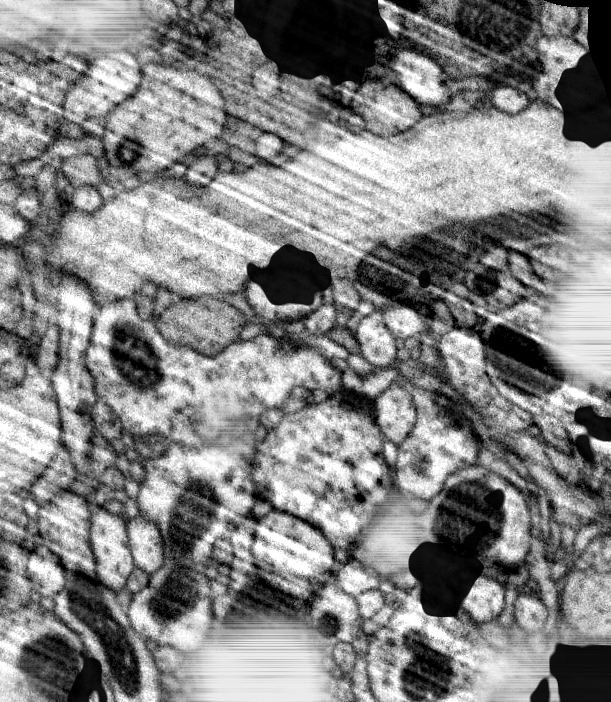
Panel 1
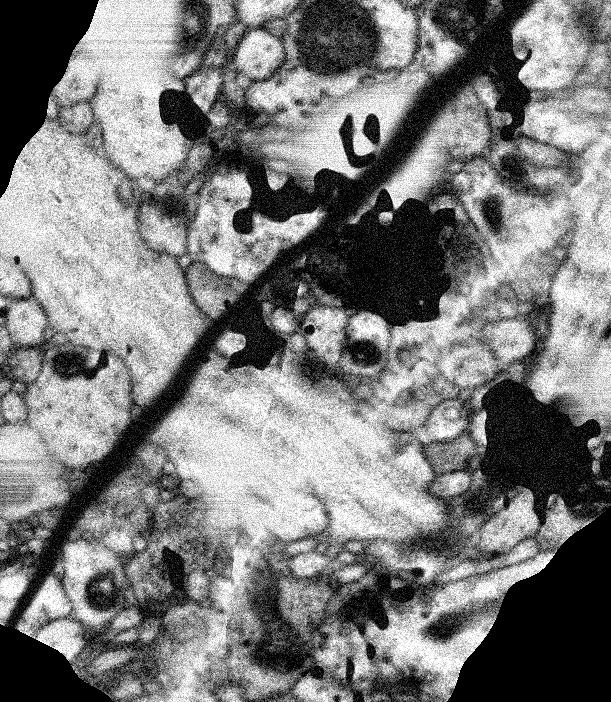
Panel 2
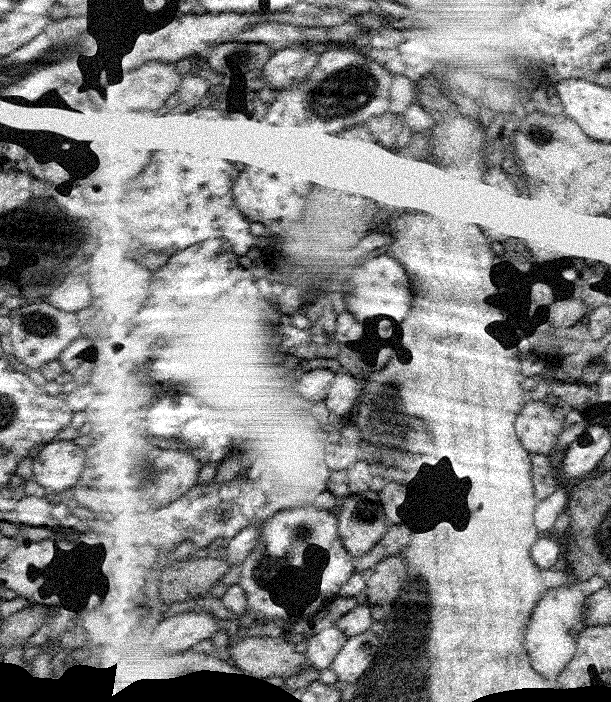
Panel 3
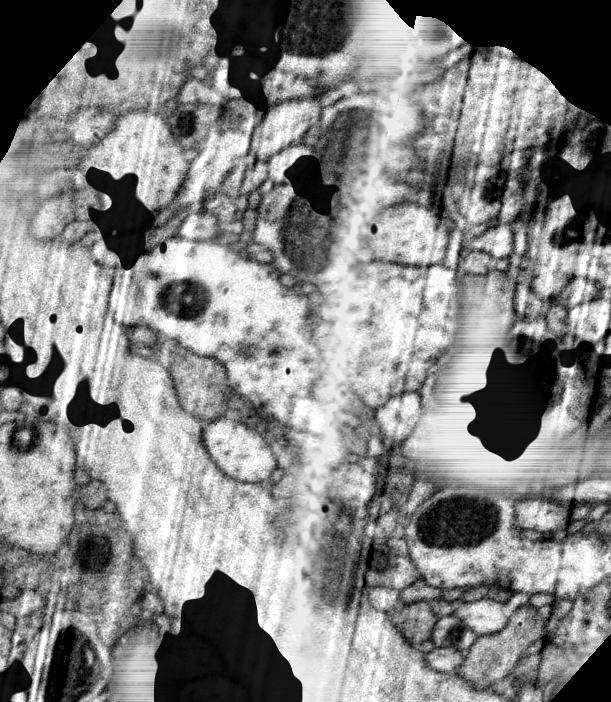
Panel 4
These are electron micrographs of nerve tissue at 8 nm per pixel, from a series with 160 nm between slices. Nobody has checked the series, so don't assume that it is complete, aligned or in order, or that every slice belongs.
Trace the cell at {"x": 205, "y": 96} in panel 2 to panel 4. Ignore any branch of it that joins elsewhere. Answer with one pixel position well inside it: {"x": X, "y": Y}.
{"x": 200, "y": 226}

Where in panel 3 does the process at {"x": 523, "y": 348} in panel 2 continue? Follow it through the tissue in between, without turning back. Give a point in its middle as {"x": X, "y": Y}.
{"x": 175, "y": 635}

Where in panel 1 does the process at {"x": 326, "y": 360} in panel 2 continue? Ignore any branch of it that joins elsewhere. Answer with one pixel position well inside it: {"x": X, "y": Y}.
{"x": 378, "y": 345}

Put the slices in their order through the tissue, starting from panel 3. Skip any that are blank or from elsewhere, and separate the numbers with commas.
3, 1, 4, 2

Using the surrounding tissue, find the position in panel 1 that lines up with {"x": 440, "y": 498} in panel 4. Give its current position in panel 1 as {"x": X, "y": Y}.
{"x": 487, "y": 369}

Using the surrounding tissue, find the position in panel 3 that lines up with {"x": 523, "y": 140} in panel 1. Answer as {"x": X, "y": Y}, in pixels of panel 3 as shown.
{"x": 506, "y": 561}

